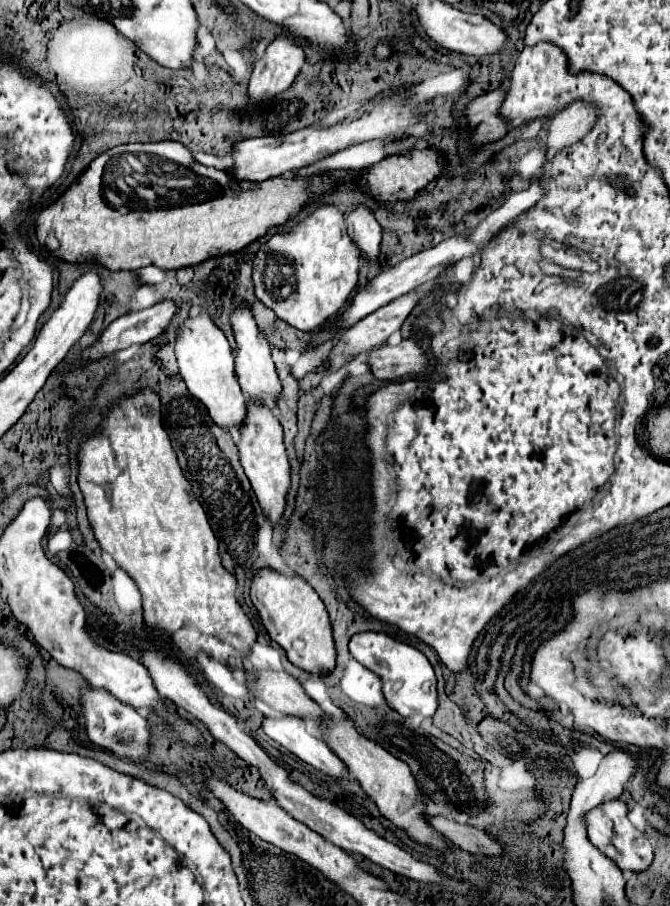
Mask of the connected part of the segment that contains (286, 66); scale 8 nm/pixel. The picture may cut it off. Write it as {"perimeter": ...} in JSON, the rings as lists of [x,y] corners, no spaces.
{"perimeter":[[[277,37],[265,49],[263,57],[257,61],[255,71],[249,81],[249,99],[253,103],[265,103],[287,91],[295,75],[305,65],[305,53],[295,39]]]}

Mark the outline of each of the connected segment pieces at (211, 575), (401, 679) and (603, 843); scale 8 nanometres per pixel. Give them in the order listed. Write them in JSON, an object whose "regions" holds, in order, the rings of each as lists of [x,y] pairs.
{"regions":[[[[151,389],[123,399],[107,415],[103,431],[85,439],[79,451],[79,487],[85,495],[95,539],[141,591],[145,631],[167,633],[187,659],[205,653],[229,669],[243,671],[243,659],[251,655],[251,647],[257,643],[257,631],[235,597],[237,579],[221,563],[209,517],[181,473],[169,435],[161,425],[159,397]]],[[[365,631],[357,633],[349,641],[351,655],[363,663],[367,669],[377,673],[383,681],[383,693],[387,703],[403,717],[421,713],[423,717],[433,717],[437,711],[437,677],[429,659],[415,647],[401,643],[385,633]]],[[[619,799],[615,801],[609,801],[609,803],[603,803],[595,809],[591,809],[587,815],[585,815],[585,821],[587,821],[587,835],[589,835],[589,841],[595,843],[607,857],[613,859],[617,863],[617,867],[621,871],[633,871],[633,873],[641,873],[641,871],[647,871],[654,859],[653,847],[645,833],[635,829],[631,825],[631,821],[627,819],[627,805]]]]}

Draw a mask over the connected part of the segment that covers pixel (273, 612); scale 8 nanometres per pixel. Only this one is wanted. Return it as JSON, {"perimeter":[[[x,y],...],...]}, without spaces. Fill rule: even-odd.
{"perimeter":[[[261,569],[251,585],[251,601],[257,607],[269,637],[285,649],[287,659],[293,665],[313,675],[325,675],[337,667],[337,649],[327,607],[305,579]]]}

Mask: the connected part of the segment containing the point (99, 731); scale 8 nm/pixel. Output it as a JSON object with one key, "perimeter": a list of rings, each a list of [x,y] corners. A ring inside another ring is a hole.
{"perimeter":[[[101,689],[83,691],[81,701],[83,701],[85,719],[87,719],[87,735],[95,745],[113,751],[119,757],[129,757],[133,761],[139,761],[143,755],[147,755],[149,725],[147,725],[147,719],[141,717],[131,705],[121,703],[111,693]]]}

